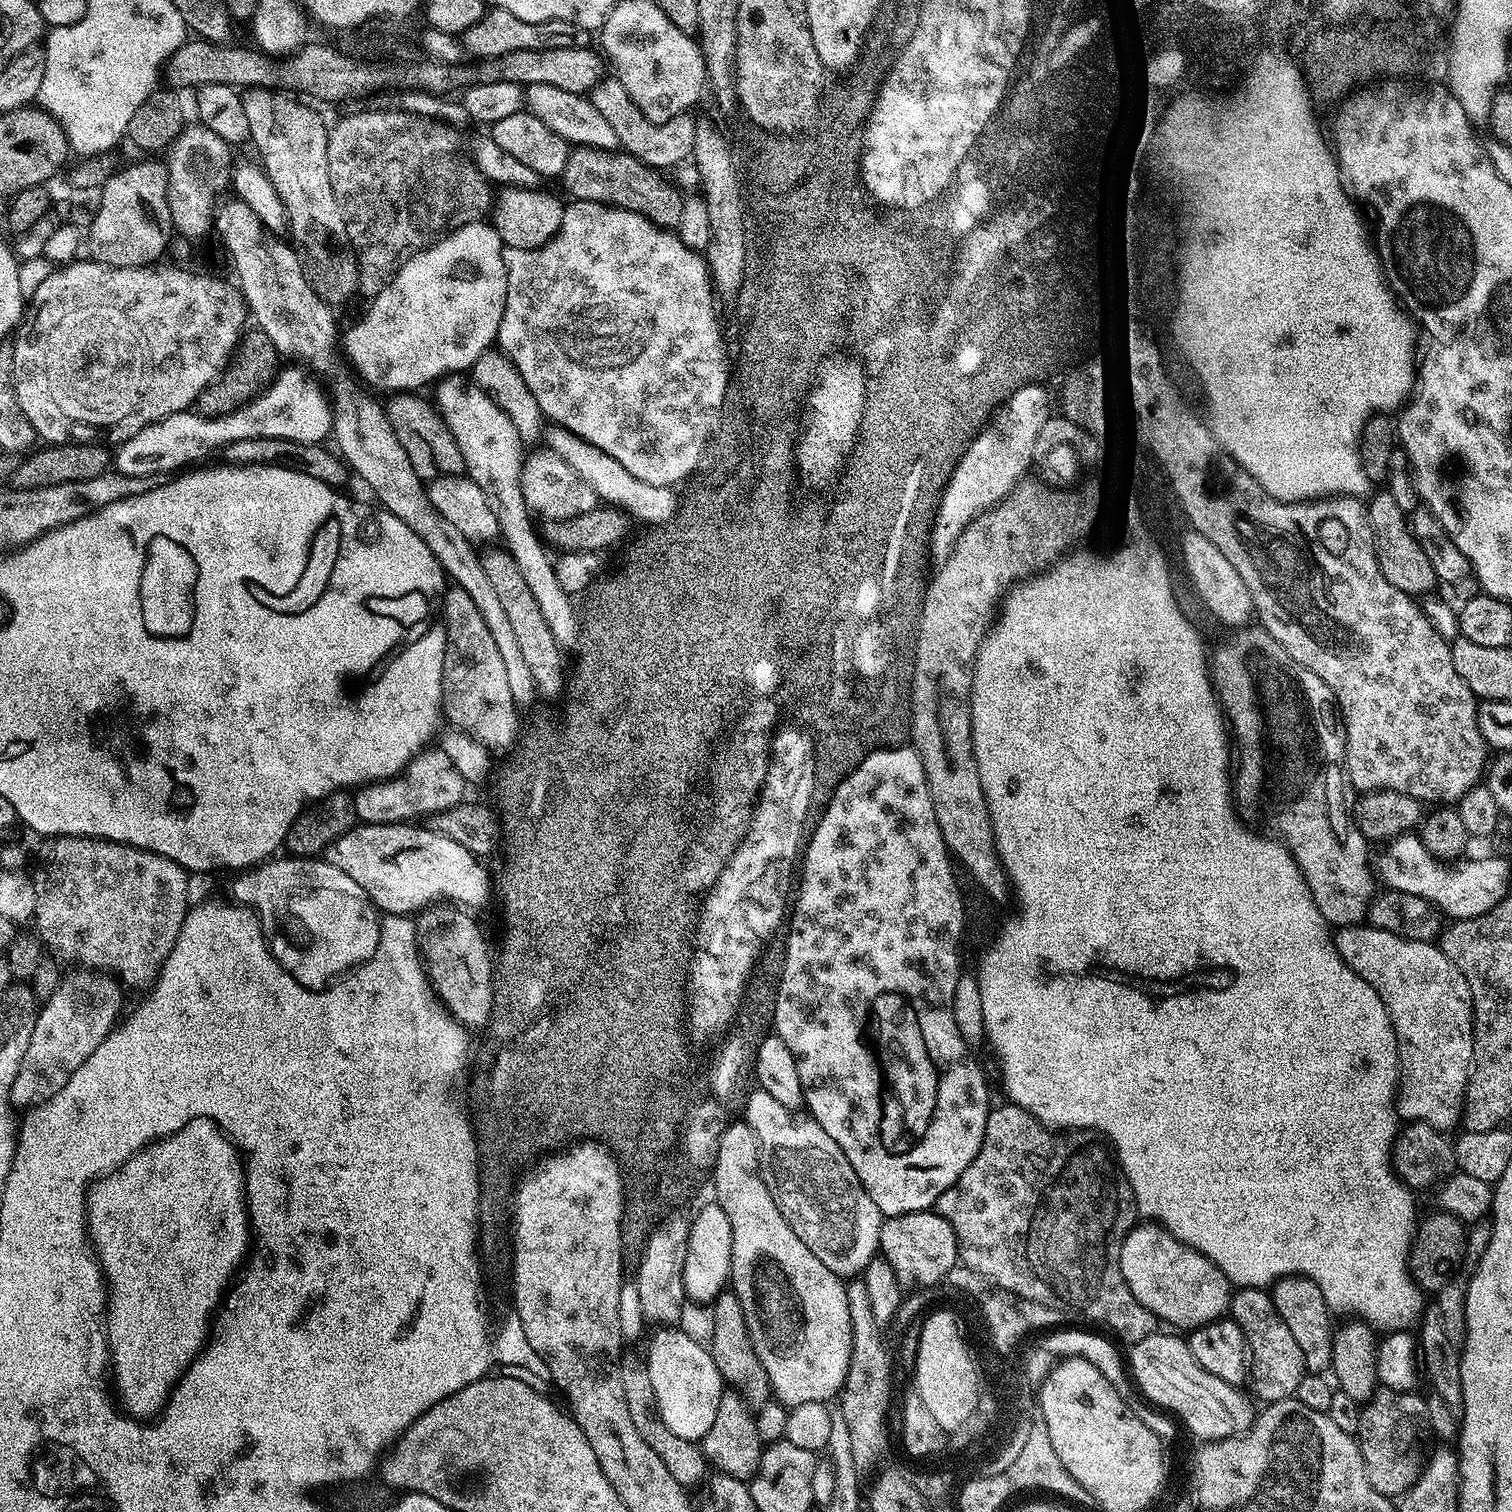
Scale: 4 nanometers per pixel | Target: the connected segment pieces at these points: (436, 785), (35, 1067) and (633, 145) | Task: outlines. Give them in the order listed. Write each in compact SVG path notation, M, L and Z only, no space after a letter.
M432 746L411 760L400 775L355 789L352 802L359 823L406 824L420 822L423 816L431 818L455 808L465 799L464 791L466 785L458 770L454 770L454 762L450 762L439 747Z
M100 974L89 976L92 976L89 980L72 980L53 992L51 989L37 1011L26 1054L22 1054L20 1069L12 1089L8 1091L9 1101L17 1109L28 1110L52 1100L58 1090L66 1086L70 1074L74 1074L74 1070L78 1070L78 1066L82 1066L82 1062L86 1062L86 1058L98 1050L100 1043L117 1025L116 1014L120 1010L117 985Z
M603 78L598 81L591 90L590 99L594 110L598 110L598 114L606 118L614 134L618 134L620 148L640 163L647 164L649 168L663 170L662 168L674 167L675 169L693 155L697 140L695 138L696 121L691 115L681 114L661 124L655 124L633 103L630 94L626 94L626 86L622 86L622 82L615 78Z

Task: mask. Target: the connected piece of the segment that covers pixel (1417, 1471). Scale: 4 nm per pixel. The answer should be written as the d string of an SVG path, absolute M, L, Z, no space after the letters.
M1380 1388L1371 1396L1371 1398L1369 1398L1369 1400L1366 1401L1363 1407L1361 1407L1360 1421L1358 1422L1356 1436L1358 1437L1360 1453L1364 1459L1364 1465L1366 1466L1366 1478L1370 1478L1370 1486L1374 1486L1374 1490L1378 1490L1378 1494L1382 1494L1383 1496L1387 1496L1389 1498L1398 1498L1407 1492L1408 1489L1411 1488L1413 1482L1416 1481L1417 1477L1420 1476L1422 1471L1422 1456L1420 1460L1420 1452L1418 1449L1416 1449L1416 1447L1418 1447L1420 1444L1420 1424L1422 1428L1422 1417L1424 1415L1424 1399L1421 1396L1421 1393L1416 1390L1411 1392L1395 1392L1389 1388Z

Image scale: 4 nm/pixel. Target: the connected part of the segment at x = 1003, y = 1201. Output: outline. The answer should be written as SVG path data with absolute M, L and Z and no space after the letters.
M1004 1102L1001 1108L993 1107L986 1118L986 1134L974 1162L970 1162L970 1166L966 1166L966 1170L962 1170L960 1177L937 1198L934 1208L942 1218L946 1218L950 1222L950 1226L954 1230L959 1263L970 1270L979 1270L979 1272L987 1272L988 1275L992 1275L994 1282L1005 1291L1027 1300L1049 1304L1051 1308L1061 1310L1073 1308L1074 1311L1081 1312L1086 1319L1097 1320L1098 1323L1113 1328L1128 1346L1138 1343L1142 1338L1151 1336L1153 1332L1157 1331L1156 1315L1137 1302L1134 1294L1130 1294L1130 1286L1126 1286L1126 1278L1122 1278L1120 1251L1122 1242L1138 1220L1136 1199L1113 1149L1097 1133L1087 1128L1053 1130L1011 1102Z

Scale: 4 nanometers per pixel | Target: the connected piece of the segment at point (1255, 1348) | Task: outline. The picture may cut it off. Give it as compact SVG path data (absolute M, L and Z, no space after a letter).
M1236 1288L1232 1294L1230 1318L1240 1327L1241 1337L1250 1353L1253 1394L1261 1396L1265 1405L1295 1397L1306 1375L1302 1350L1298 1350L1298 1342L1294 1342L1286 1322L1282 1322L1271 1295L1262 1288Z

